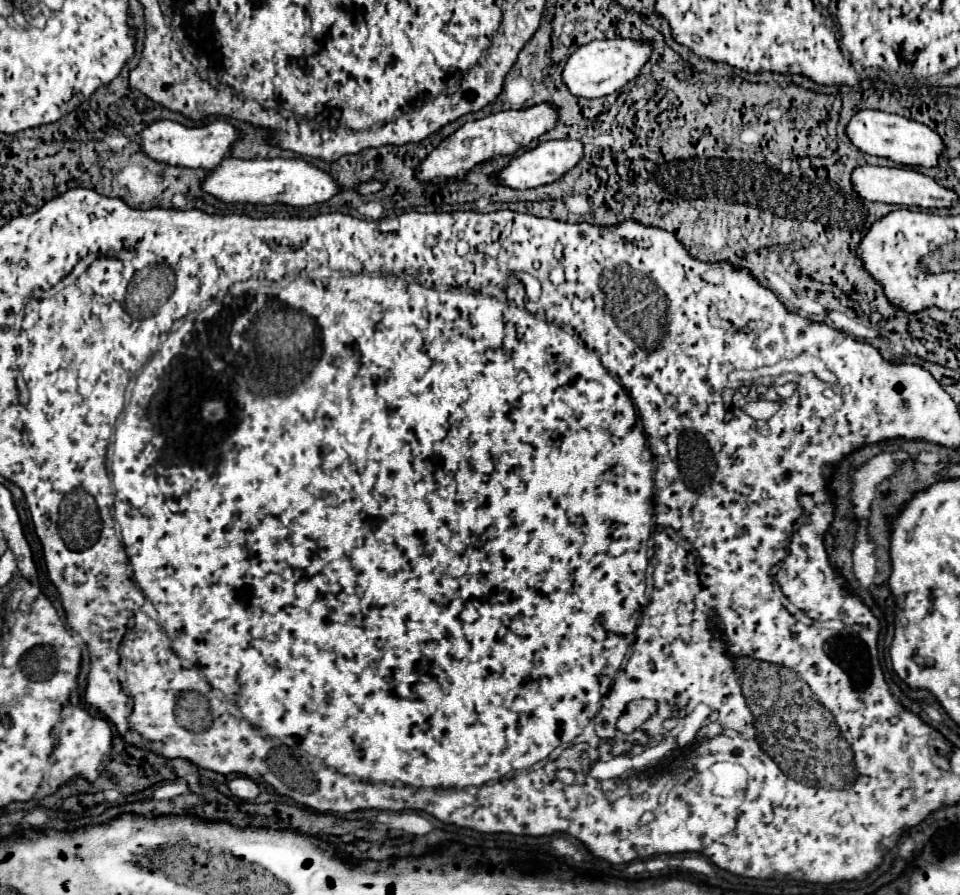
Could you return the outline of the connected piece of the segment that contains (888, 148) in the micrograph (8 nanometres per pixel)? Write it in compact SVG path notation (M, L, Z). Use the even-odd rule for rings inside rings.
M864 109L864 111L858 111L856 115L852 115L852 119L846 127L846 135L852 141L852 145L858 147L860 151L874 155L874 157L886 157L898 165L908 165L908 167L918 167L918 165L934 167L938 163L938 157L944 151L942 139L926 125L910 121L900 115L872 111L872 109Z

